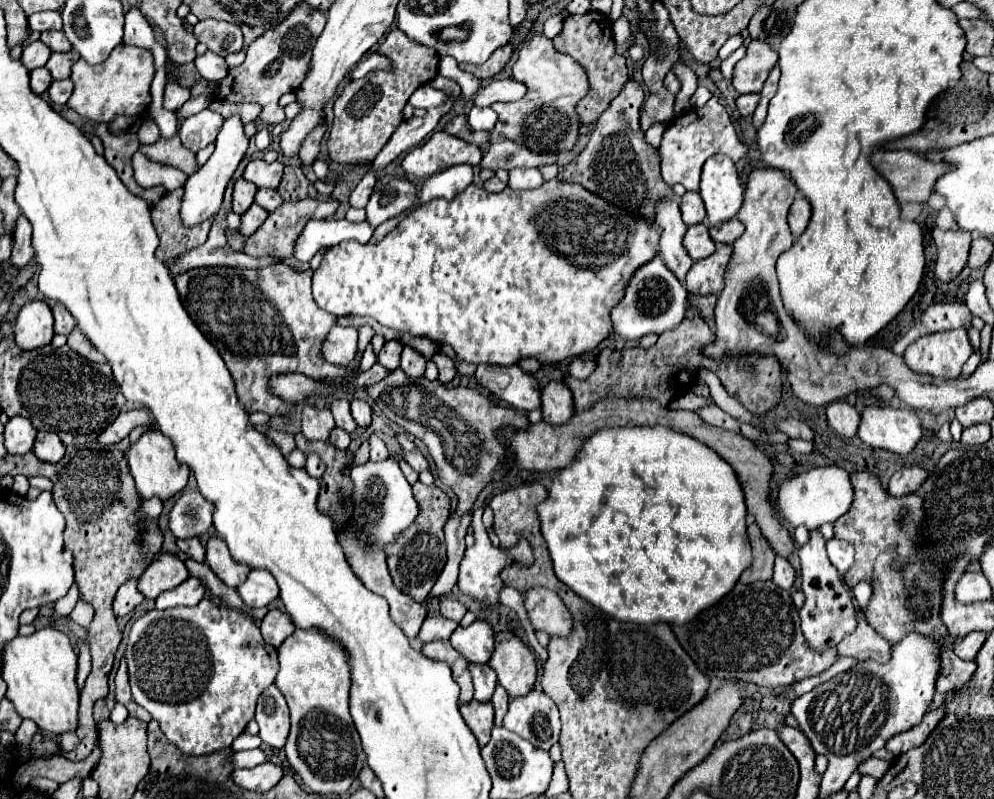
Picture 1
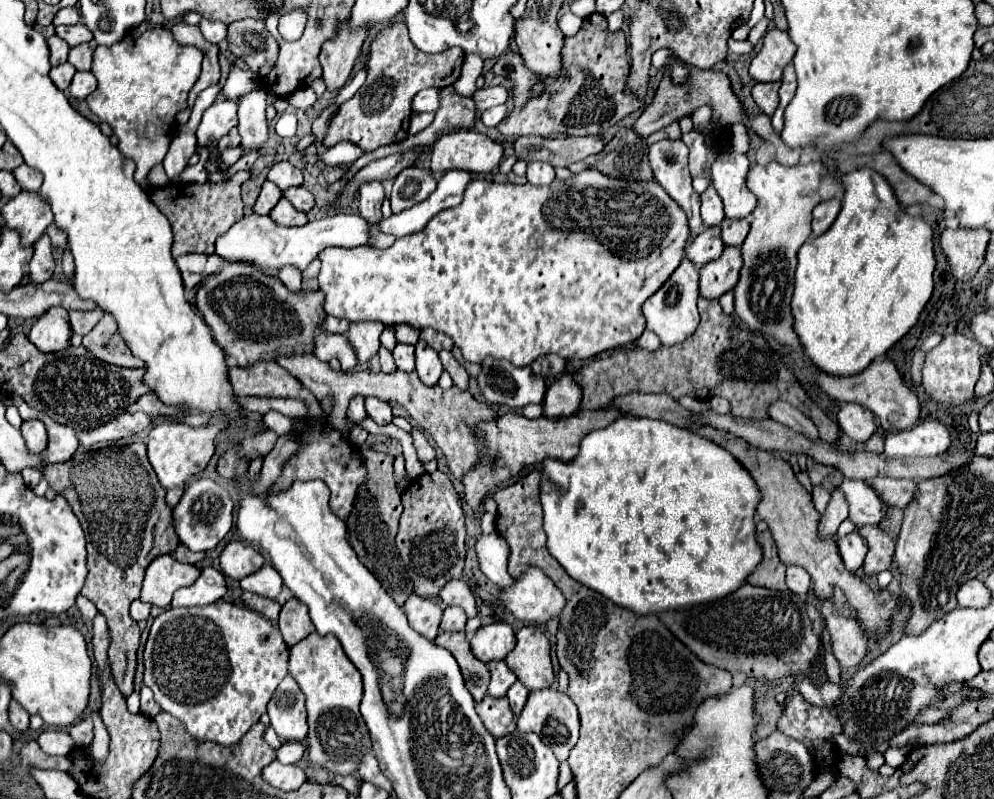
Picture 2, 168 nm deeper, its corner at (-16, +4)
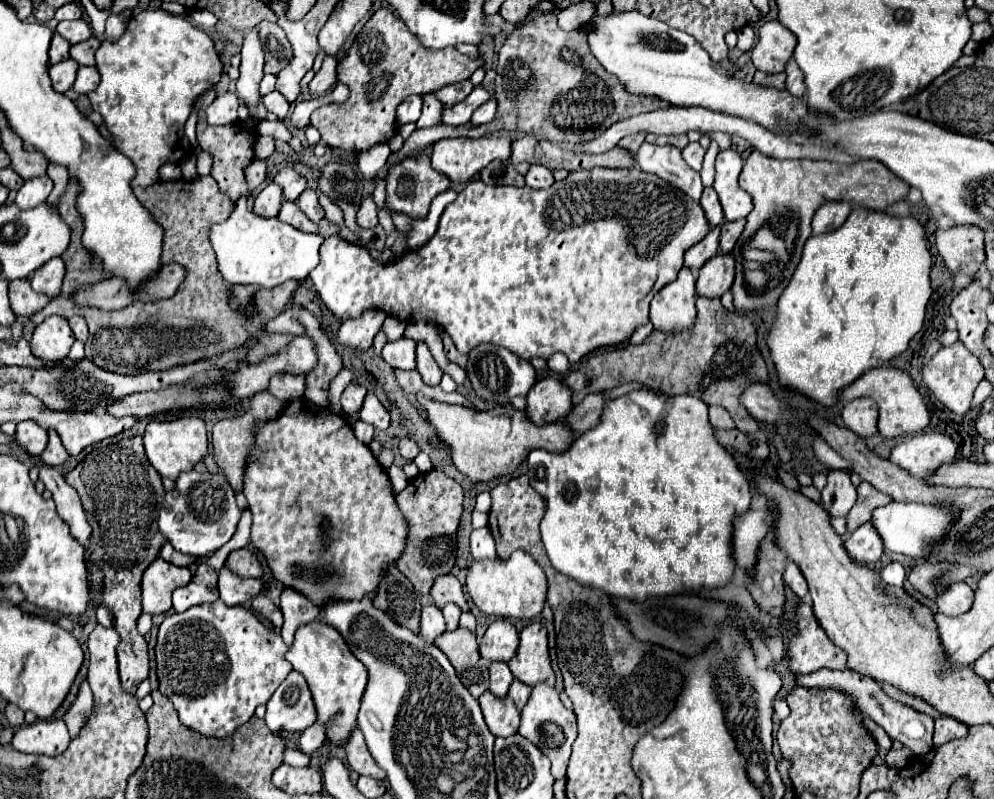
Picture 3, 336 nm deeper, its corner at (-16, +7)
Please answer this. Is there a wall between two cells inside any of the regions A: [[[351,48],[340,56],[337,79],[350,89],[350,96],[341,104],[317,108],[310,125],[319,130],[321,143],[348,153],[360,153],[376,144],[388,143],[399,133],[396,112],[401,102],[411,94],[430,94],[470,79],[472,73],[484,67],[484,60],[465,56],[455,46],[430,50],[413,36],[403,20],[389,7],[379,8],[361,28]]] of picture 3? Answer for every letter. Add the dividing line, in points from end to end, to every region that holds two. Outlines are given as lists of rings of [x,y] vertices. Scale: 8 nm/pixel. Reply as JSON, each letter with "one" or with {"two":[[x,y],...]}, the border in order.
{"A":"one"}

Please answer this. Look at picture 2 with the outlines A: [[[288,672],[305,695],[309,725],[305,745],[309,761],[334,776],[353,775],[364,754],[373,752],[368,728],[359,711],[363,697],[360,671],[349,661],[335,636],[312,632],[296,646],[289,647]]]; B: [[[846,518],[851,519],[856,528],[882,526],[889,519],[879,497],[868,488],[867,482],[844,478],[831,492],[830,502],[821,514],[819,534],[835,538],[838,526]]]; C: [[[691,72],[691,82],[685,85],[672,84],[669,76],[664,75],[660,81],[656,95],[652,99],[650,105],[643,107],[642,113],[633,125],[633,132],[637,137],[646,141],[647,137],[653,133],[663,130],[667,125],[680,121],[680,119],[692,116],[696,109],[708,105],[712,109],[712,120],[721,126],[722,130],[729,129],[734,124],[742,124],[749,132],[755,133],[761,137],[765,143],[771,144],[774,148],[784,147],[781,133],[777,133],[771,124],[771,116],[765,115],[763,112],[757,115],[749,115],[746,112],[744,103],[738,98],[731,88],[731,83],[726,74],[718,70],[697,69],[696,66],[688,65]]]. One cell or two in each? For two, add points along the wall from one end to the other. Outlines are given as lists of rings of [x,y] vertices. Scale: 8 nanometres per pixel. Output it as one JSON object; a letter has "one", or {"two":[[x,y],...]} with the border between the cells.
{"A":"one","B":{"two":[[837,488],[843,492],[847,501],[849,517]]},"C":"one"}

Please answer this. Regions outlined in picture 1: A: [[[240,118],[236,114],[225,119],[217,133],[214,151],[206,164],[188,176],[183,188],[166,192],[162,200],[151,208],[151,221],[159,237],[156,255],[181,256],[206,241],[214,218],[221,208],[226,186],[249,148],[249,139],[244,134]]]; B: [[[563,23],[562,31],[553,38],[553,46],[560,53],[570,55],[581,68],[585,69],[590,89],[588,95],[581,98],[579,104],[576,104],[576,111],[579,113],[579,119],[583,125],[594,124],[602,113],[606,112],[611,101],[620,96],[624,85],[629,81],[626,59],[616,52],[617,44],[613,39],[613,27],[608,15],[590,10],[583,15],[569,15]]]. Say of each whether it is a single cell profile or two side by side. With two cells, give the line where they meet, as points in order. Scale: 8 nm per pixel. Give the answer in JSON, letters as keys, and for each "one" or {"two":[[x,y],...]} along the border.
{"A":{"two":[[183,188],[178,210],[180,221],[186,227],[191,227],[207,218],[213,218]]},"B":"one"}

